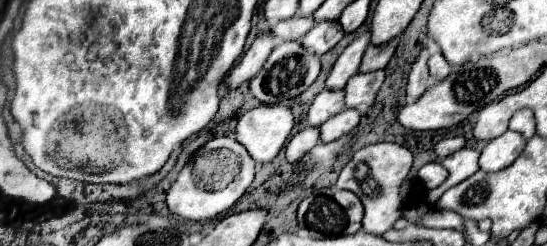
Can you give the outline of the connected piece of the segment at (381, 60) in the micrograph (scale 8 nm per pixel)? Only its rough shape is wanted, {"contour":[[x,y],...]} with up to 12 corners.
{"contour":[[389,44],[367,46],[359,72],[383,70],[397,48]]}

